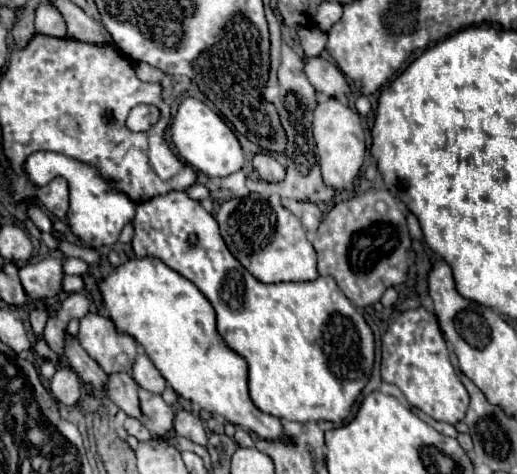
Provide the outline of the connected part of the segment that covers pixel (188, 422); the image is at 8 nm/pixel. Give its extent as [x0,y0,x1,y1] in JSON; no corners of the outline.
[175,410,207,446]

